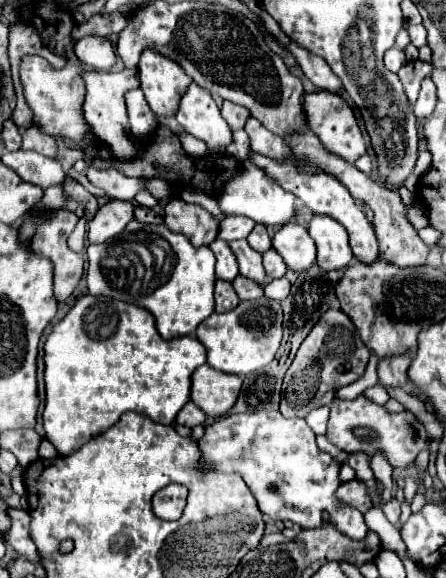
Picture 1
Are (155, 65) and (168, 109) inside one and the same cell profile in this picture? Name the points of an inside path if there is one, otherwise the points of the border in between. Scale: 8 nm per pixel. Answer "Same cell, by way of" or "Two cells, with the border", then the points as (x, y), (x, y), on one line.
Same cell, by way of (165, 95)

